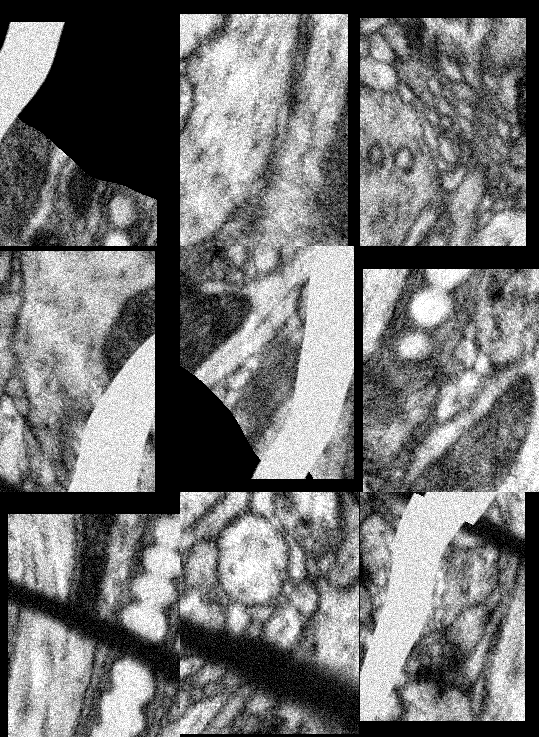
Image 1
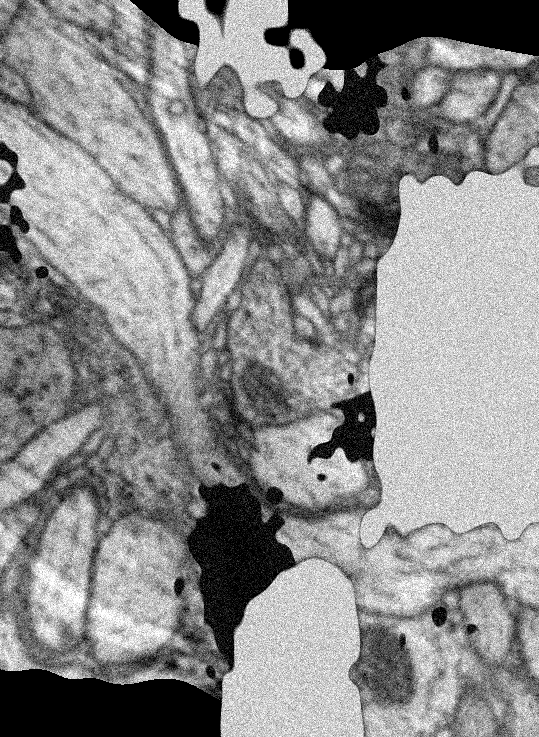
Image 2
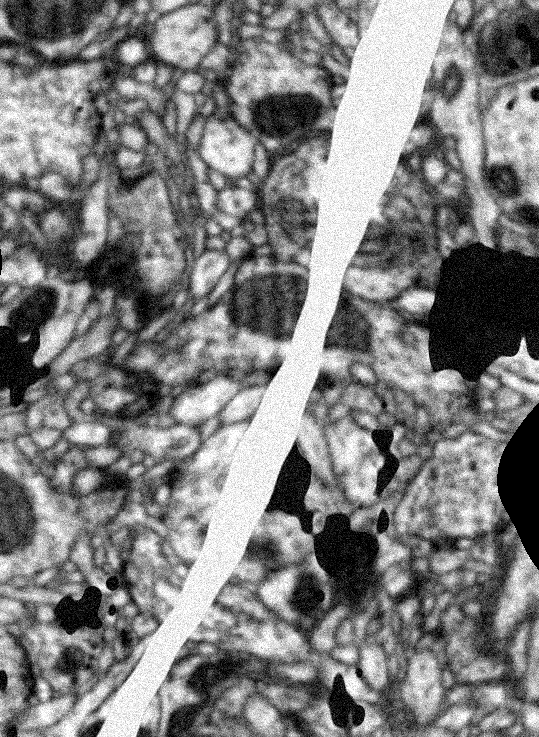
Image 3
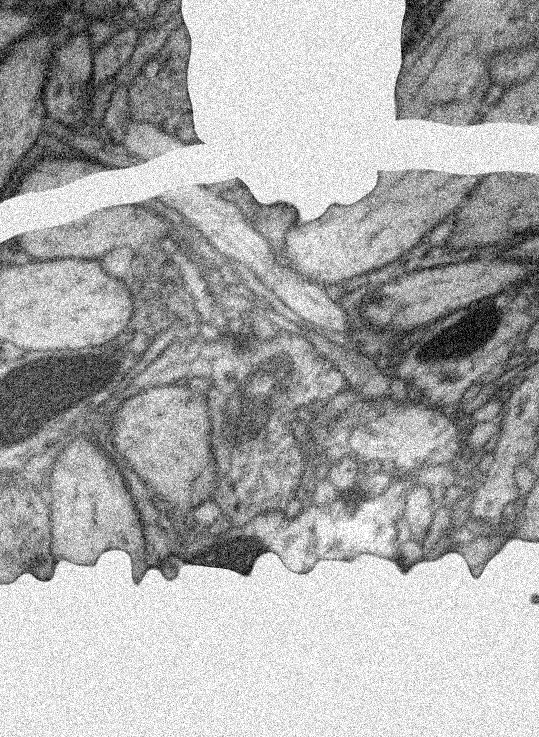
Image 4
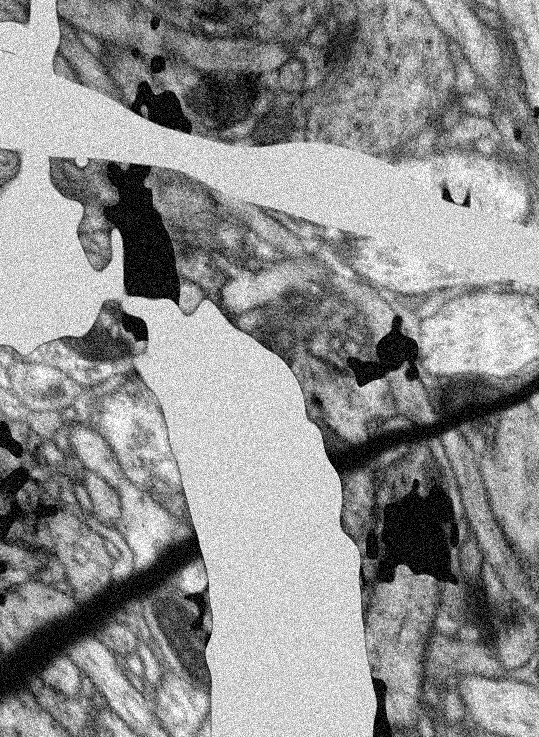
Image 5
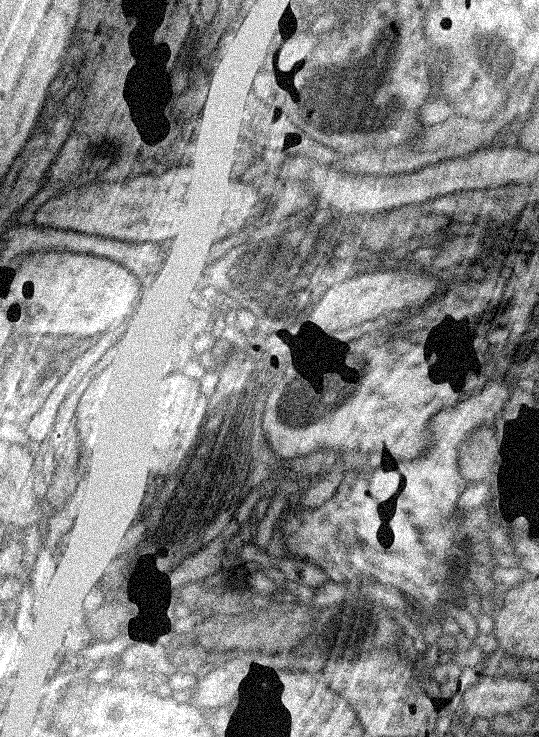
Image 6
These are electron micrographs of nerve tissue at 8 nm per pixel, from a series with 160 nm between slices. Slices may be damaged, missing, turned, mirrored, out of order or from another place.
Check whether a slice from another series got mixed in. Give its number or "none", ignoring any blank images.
3

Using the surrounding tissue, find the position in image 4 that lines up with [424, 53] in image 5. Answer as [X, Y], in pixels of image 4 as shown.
[153, 83]

